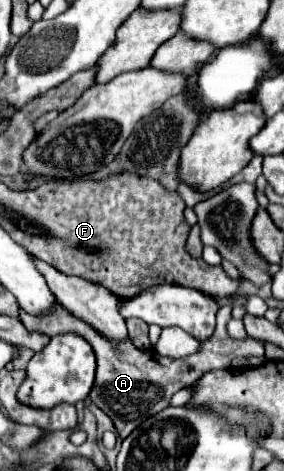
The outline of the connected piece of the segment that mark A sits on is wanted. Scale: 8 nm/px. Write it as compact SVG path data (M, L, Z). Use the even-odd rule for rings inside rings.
M54 303L44 317L42 315L30 315L24 309L20 309L20 319L28 329L42 331L48 337L64 333L64 331L72 331L72 333L82 335L92 345L92 349L96 353L98 369L96 369L96 381L94 381L88 397L92 399L94 405L98 405L112 419L118 435L124 439L144 419L166 409L176 391L194 385L204 373L214 371L214 369L228 369L232 359L236 359L236 357L250 357L250 355L262 357L264 355L264 341L252 339L252 337L232 339L228 335L226 323L230 319L230 313L232 313L232 305L218 309L218 323L216 323L216 331L214 331L212 339L204 341L204 351L200 351L200 355L188 355L188 359L168 359L168 357L162 357L162 355L154 357L152 349L140 351L132 345L130 339L124 339L120 343L110 341L108 337L98 333L94 327L90 327L82 319L76 319L62 303Z

